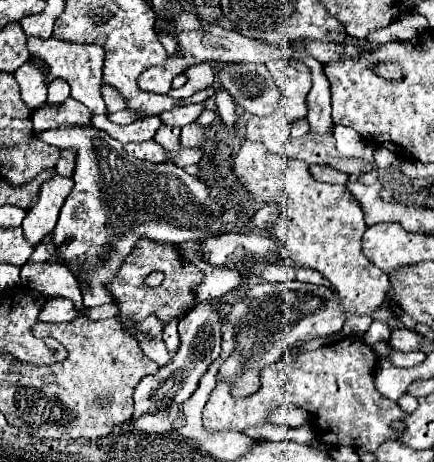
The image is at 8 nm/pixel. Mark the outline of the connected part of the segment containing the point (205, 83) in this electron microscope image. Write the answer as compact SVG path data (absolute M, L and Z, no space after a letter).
M197 62L191 68L185 70L187 84L183 88L171 90L169 96L181 98L181 96L193 96L195 92L201 92L205 88L213 88L215 82L215 68L211 62Z

